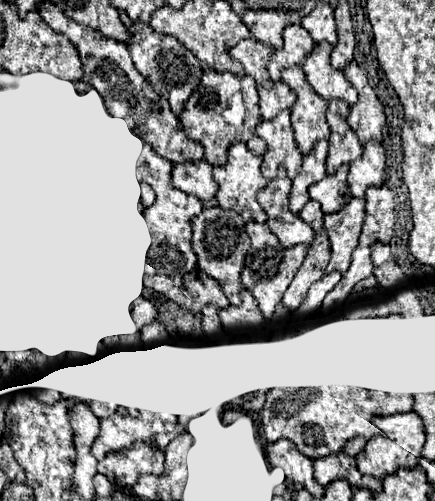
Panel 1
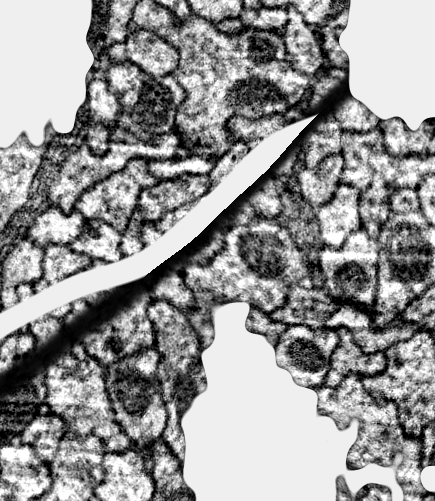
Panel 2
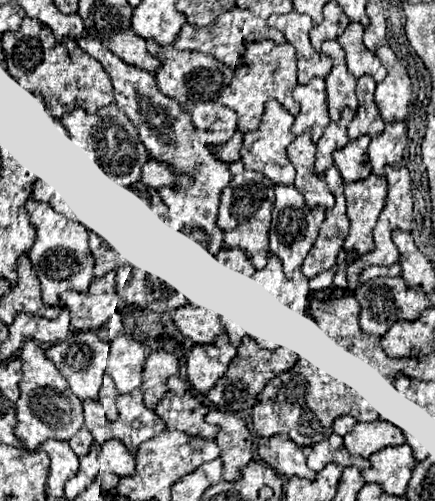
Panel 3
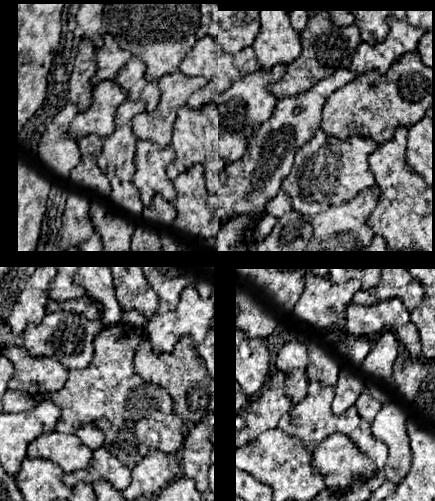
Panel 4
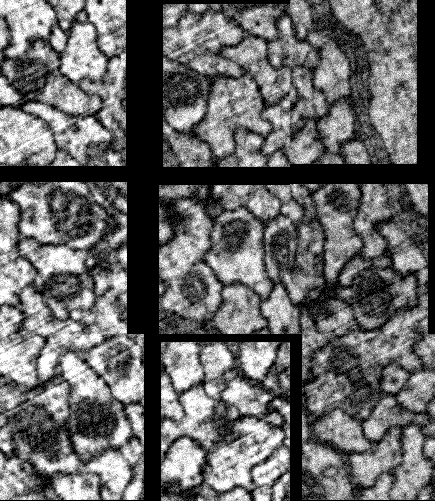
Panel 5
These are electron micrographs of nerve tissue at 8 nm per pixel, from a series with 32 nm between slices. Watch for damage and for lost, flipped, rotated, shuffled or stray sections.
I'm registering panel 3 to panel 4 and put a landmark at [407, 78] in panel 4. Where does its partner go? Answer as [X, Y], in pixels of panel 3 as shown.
[36, 44]

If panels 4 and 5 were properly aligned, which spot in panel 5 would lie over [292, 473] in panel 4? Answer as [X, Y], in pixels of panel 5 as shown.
[229, 461]

